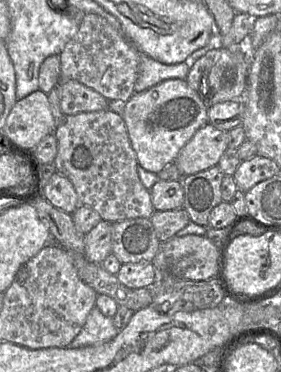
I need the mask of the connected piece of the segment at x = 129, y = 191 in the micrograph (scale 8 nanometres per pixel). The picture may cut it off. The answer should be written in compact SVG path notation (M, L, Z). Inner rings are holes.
M111 109L92 112L80 112L65 116L56 127L54 135L57 139L57 154L54 159L56 171L68 178L77 193L80 205L87 205L98 212L102 220L111 223L134 218L149 218L155 212L151 201L151 193L141 182L137 167L136 153L131 146L124 119Z

